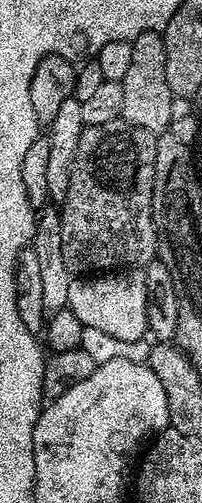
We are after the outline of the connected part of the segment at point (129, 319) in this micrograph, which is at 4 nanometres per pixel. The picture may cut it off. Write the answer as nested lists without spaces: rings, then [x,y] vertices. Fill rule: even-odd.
[[[119,269],[114,273],[99,273],[94,277],[75,277],[69,285],[67,307],[77,315],[77,320],[89,329],[102,329],[109,337],[119,341],[137,341],[148,334],[147,290],[145,277],[139,269]]]

